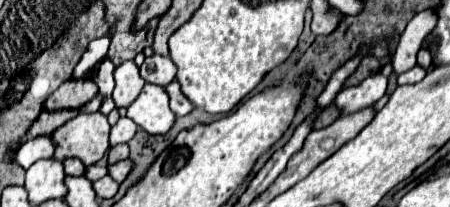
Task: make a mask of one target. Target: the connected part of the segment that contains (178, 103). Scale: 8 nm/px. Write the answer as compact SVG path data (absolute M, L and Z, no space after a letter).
M174 79L172 81L172 85L168 85L166 87L166 91L168 91L168 95L170 95L170 109L176 113L176 115L188 115L192 109L194 109L194 105L184 97L184 93L180 91L180 83Z

